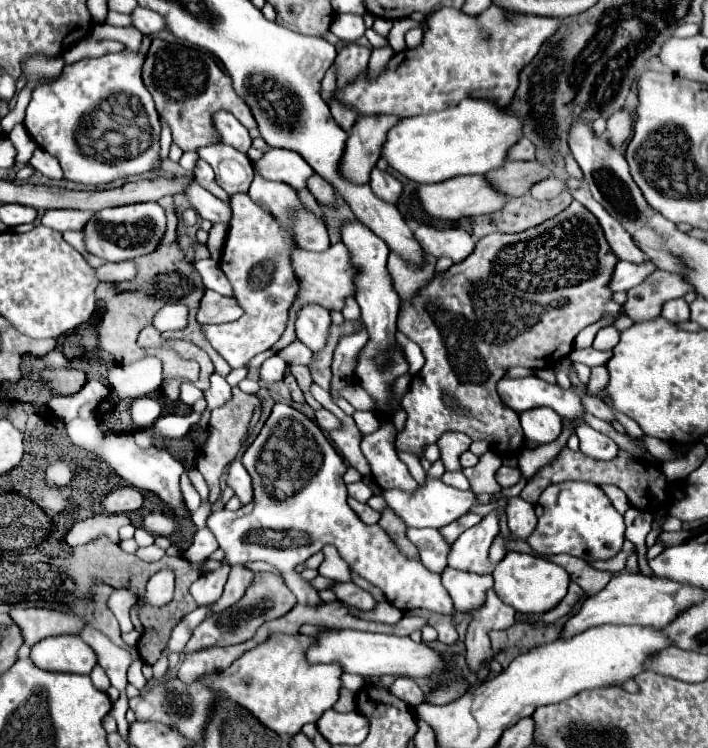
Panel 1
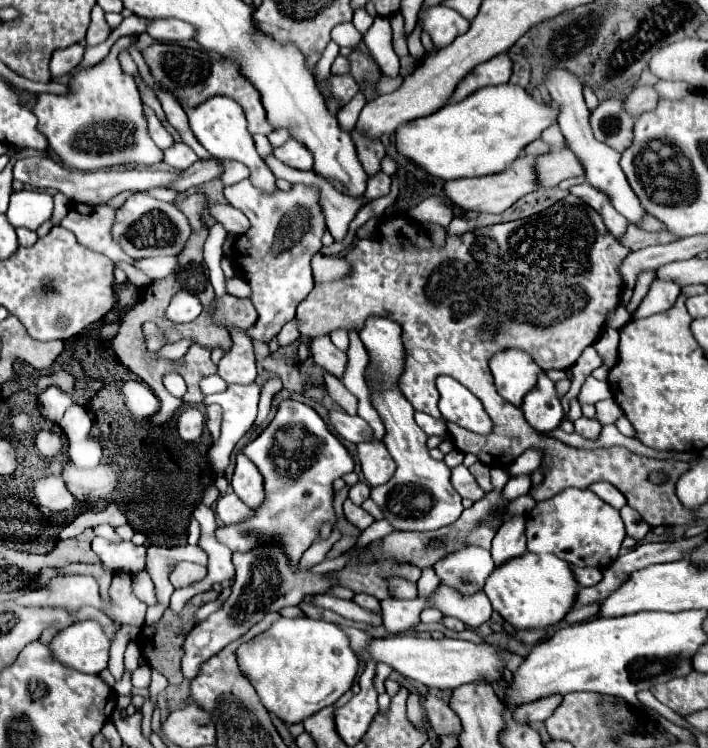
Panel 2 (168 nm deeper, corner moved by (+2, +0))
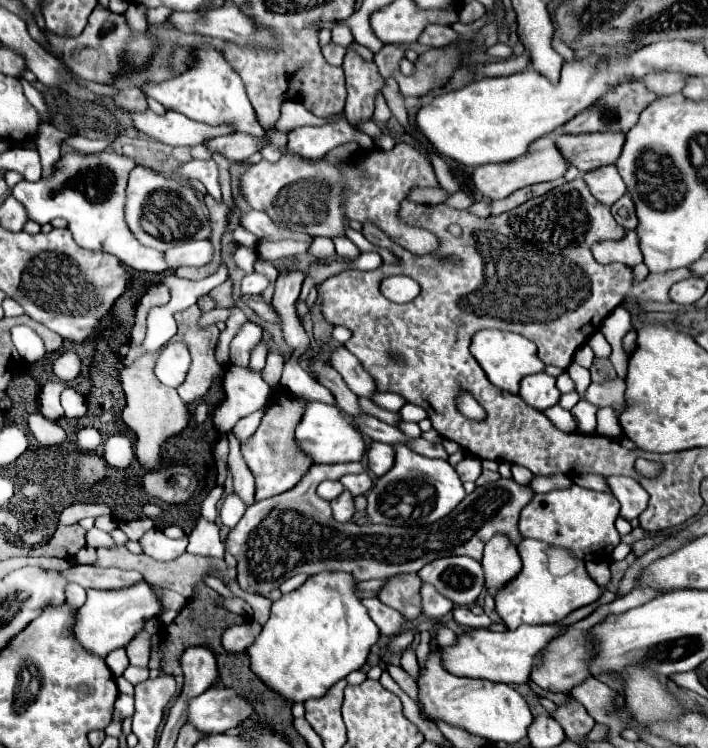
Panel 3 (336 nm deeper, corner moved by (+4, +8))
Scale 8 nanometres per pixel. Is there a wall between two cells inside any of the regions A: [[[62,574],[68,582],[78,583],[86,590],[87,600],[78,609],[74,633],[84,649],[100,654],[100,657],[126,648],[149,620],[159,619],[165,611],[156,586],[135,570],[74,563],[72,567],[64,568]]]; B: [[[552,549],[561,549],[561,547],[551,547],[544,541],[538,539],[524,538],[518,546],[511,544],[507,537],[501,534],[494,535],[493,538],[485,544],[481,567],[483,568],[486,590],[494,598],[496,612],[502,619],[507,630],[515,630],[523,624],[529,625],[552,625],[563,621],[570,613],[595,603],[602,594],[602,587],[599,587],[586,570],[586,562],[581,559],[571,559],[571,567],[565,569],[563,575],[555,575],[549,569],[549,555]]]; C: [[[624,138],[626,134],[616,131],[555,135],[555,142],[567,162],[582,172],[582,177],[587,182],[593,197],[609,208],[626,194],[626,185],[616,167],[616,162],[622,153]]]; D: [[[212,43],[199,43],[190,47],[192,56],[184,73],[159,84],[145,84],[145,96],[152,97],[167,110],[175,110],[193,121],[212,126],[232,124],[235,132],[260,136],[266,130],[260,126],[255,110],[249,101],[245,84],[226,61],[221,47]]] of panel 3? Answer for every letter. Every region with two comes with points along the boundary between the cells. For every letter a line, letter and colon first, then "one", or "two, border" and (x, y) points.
A: two, border (144, 578), (140, 578), (133, 584), (122, 588), (106, 589), (92, 587), (86, 590)
B: two, border (518, 546), (517, 552), (521, 561), (520, 569), (496, 593), (494, 598)
C: two, border (615, 164), (599, 166), (582, 174)
D: one

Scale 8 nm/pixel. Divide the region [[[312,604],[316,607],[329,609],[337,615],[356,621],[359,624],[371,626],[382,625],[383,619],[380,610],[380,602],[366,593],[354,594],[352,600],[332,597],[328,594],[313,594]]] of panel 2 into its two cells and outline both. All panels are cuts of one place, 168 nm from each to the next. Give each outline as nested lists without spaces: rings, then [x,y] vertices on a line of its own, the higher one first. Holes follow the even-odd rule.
[[[357,593],[354,594],[352,600],[354,603],[357,603],[357,605],[361,607],[378,611],[380,610],[380,602],[376,599],[376,597],[373,597],[373,595]]]
[[[313,594],[312,604],[324,610],[334,611],[337,615],[349,621],[368,624],[370,627],[383,623],[382,614],[378,610],[361,607],[353,600],[332,597],[328,594]]]

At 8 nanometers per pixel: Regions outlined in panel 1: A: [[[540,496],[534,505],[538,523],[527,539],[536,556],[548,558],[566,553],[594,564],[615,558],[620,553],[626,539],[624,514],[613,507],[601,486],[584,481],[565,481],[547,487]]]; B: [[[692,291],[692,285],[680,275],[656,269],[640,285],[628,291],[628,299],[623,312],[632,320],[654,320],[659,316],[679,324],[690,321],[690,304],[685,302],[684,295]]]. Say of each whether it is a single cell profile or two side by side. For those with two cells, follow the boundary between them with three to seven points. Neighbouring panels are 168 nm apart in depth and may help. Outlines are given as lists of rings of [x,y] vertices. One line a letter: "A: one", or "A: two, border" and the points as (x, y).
A: one
B: two, border (683, 297), (670, 298), (661, 307), (660, 315)

